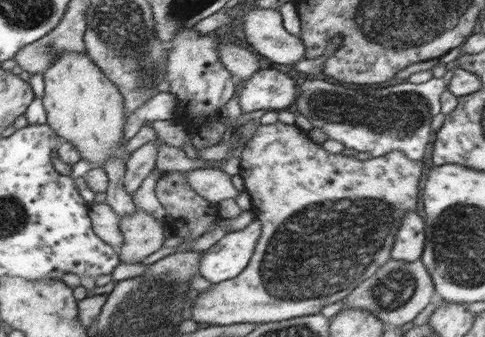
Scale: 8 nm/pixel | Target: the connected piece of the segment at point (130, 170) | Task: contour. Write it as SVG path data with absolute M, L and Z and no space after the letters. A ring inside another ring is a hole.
M159 139L155 142L144 144L142 147L133 150L130 157L125 160L125 174L121 180L121 187L125 193L134 192L139 184L154 169L158 147L161 144Z

